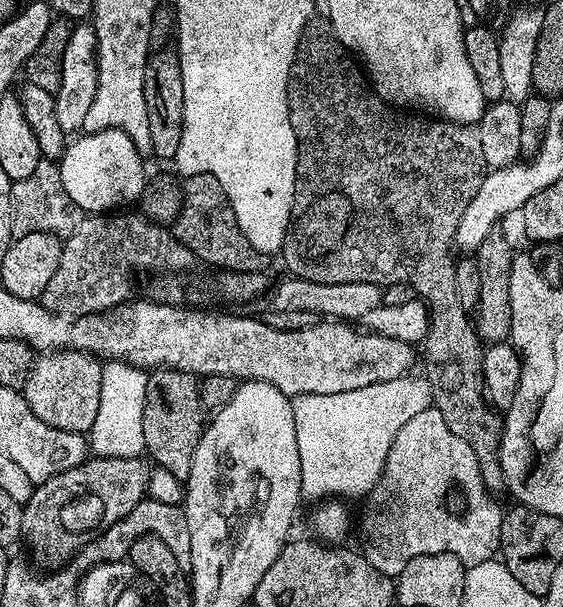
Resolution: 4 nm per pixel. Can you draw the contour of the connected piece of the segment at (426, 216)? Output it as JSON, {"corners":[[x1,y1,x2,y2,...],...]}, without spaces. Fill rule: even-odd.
{"corners":[[315,22,306,27,301,34,300,42,296,48,296,56,292,66,285,66,285,122,289,122,289,134,293,134,293,150,297,154,297,181,294,184,294,200,300,206,305,206,306,212,297,214,297,222,289,222,289,233,293,238,285,238,285,242,279,247,280,257,285,257,285,266,290,275,312,282,323,284,343,284,344,282,366,282,382,288,389,287,393,282,405,282,411,289,416,291,416,297,428,305,429,331,423,341,425,348,425,370,423,377,429,382,433,390,432,405,447,420,447,424,453,428,475,452,479,460,481,475,486,488,490,492,500,491,503,486,501,476,501,462,497,459,497,453,501,447,502,419,498,411,487,401,487,395,482,385,481,361,483,355,483,343,477,337,477,331,471,325,470,315,463,308,459,300,459,292,455,288,455,276,457,268,455,258,449,253,455,250,455,239,459,220,463,220,463,212,467,212,467,204,476,198,481,181,487,173,487,167,483,160,483,144,479,144,476,122,482,118,481,112,464,118,449,118,447,112,433,110,431,104,418,104,418,102,401,101,400,96,386,96,381,87,381,79,371,72,369,62,364,62,361,54,353,51,353,46,343,48,339,46,336,38,330,31,323,27,319,28],[451,150,473,150,473,154,451,154]]}

